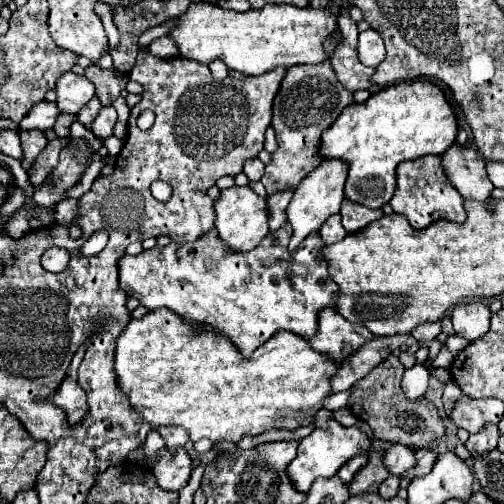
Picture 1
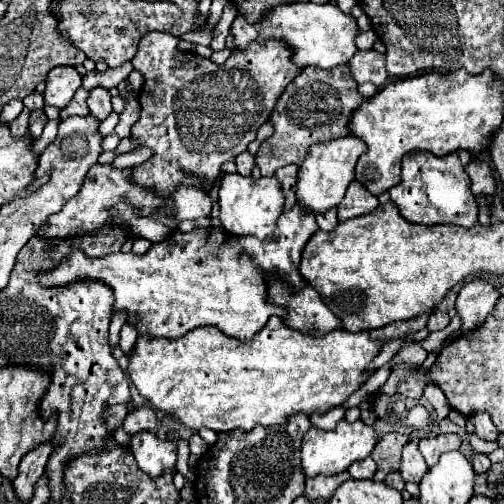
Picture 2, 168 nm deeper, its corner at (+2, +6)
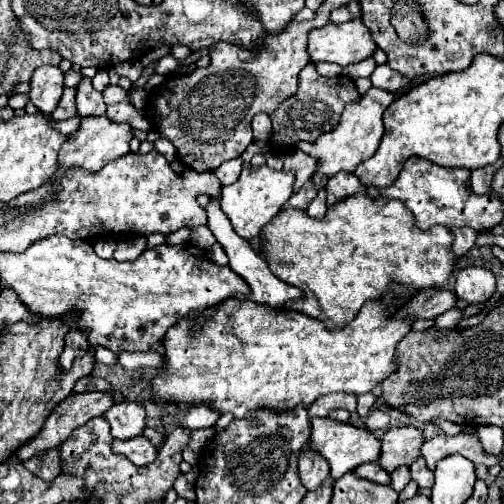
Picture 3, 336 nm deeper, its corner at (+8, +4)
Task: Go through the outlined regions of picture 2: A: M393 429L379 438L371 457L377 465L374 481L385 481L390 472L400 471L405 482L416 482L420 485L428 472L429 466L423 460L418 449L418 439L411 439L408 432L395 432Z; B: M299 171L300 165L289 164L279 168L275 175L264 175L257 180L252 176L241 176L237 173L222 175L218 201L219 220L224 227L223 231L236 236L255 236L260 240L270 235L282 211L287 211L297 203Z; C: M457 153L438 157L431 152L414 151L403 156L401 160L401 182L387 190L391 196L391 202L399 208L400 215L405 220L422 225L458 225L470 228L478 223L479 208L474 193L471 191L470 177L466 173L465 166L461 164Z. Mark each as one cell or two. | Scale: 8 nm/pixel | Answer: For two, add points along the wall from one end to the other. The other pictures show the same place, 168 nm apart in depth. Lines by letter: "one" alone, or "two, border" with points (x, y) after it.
A: two, border (411, 439), (401, 451), (399, 470)
B: two, border (275, 175), (284, 194), (284, 210)
C: one

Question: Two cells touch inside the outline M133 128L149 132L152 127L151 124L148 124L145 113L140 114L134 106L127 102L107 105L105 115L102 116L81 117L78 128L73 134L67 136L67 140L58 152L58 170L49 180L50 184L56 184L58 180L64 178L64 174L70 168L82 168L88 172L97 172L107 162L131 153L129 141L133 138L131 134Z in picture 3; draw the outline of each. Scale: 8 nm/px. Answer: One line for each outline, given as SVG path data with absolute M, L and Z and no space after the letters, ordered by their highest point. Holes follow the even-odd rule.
M127 102L107 105L105 115L112 122L117 124L125 123L133 128L144 130L143 132L149 132L152 128L151 124L148 124L148 118L145 113L140 114L134 106Z
M106 115L81 117L78 128L73 134L67 136L67 140L58 152L58 170L49 180L50 184L56 184L58 180L64 178L64 174L70 168L82 168L88 172L97 172L107 162L131 153L129 141L133 138L132 129L131 125L110 121Z

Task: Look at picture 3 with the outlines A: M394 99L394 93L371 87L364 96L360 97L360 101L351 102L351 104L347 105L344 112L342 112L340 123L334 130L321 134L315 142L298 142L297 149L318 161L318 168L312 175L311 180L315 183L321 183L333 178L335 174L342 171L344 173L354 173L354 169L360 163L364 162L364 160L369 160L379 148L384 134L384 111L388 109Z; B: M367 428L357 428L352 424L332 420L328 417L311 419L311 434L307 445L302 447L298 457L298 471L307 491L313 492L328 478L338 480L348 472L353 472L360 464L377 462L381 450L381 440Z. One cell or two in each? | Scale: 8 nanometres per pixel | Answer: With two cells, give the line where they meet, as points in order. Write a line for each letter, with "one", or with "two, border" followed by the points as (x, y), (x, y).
A: one
B: two, border (307, 445), (308, 449), (317, 453), (328, 464), (331, 476)

